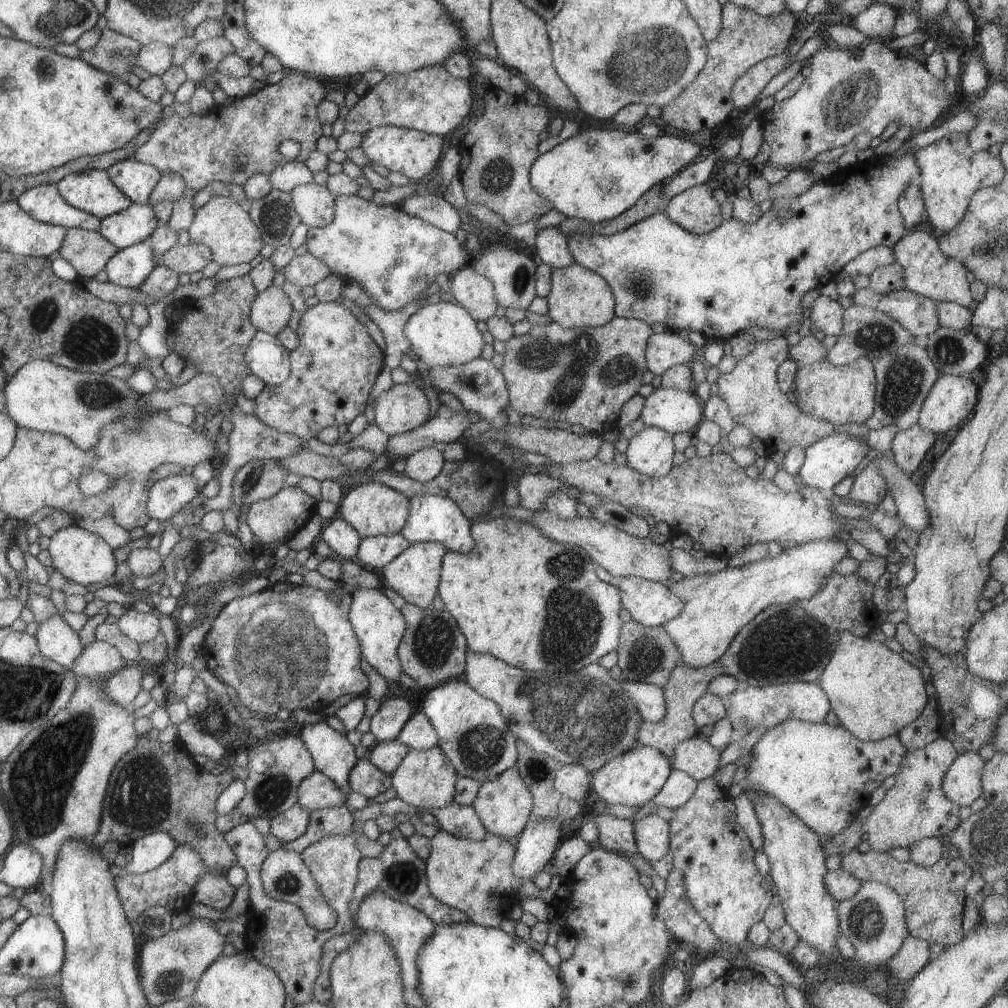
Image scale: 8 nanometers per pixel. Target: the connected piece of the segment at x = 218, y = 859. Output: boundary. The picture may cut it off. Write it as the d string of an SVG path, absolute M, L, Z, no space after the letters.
M140 735L135 747L125 752L115 764L115 770L110 775L109 785L103 798L101 822L99 822L96 834L88 841L89 846L100 849L106 842L115 841L122 847L127 847L132 846L139 838L155 833L157 830L168 833L177 844L187 844L189 848L193 848L193 852L199 855L205 868L209 868L195 883L193 900L209 906L212 908L211 911L214 909L222 915L225 909L229 909L229 904L235 894L235 888L226 880L226 872L231 866L237 865L237 860L229 844L225 842L223 828L218 826L215 800L235 780L231 767L226 768L217 776L204 771L194 763L191 754L180 740L163 743L158 742L157 739L147 740L145 735Z

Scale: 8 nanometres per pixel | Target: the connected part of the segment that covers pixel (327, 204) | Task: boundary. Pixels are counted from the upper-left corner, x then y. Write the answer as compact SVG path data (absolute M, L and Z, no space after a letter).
M313 182L297 185L290 190L293 208L300 222L309 227L324 227L334 217L334 196L325 188Z

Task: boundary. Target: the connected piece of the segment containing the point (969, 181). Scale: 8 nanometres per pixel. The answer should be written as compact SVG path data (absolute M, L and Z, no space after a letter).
M962 131L951 132L929 145L918 148L914 152L914 162L918 166L919 180L921 180L920 193L925 207L925 218L929 220L930 224L937 228L937 230L941 230L941 232L948 231L961 220L969 204L970 196L977 189L999 184L1003 175L1006 173L1002 162L997 156L989 154L987 149L974 151L968 143L967 133Z

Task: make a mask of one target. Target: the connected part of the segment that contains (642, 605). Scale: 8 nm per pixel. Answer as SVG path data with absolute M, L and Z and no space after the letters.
M599 566L594 571L601 582L617 588L621 608L629 612L631 621L641 626L660 626L681 612L682 600L671 594L666 584L639 577L614 577Z

